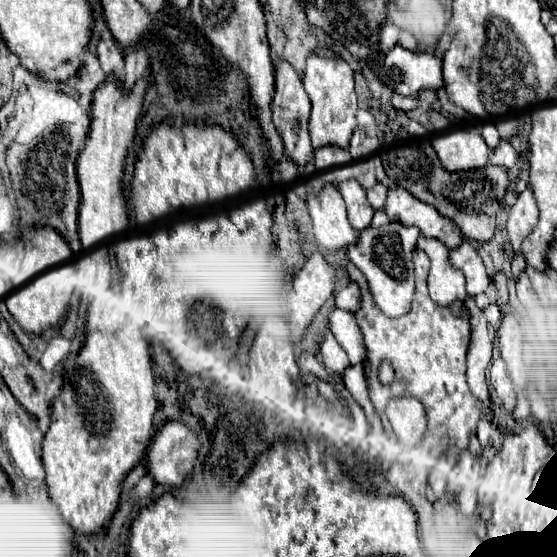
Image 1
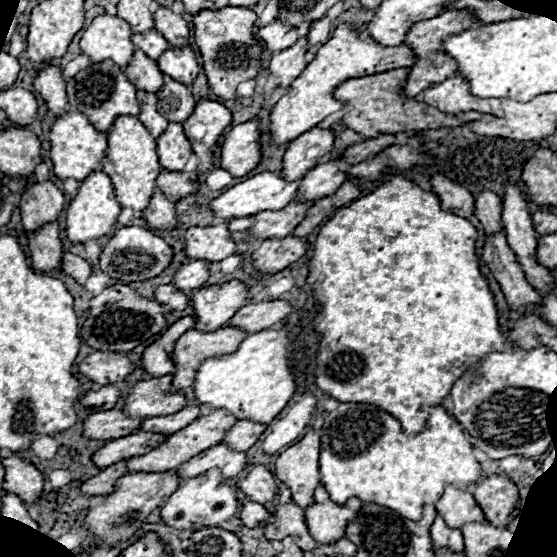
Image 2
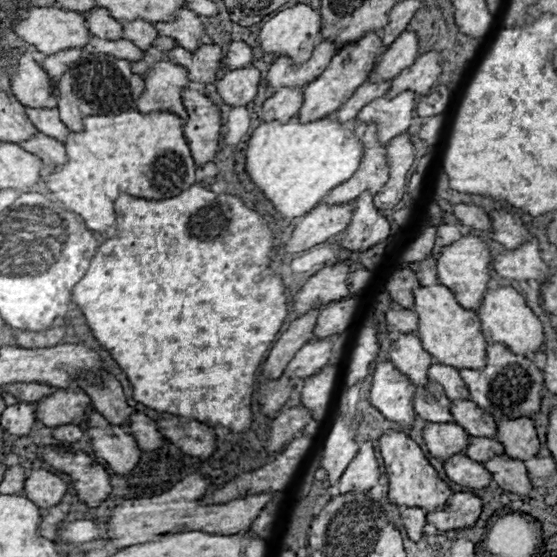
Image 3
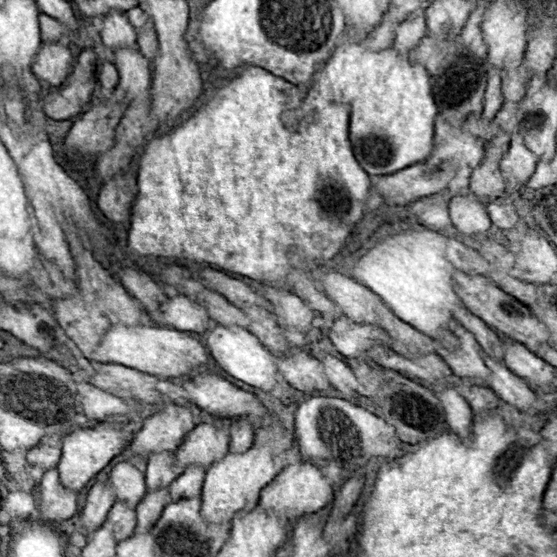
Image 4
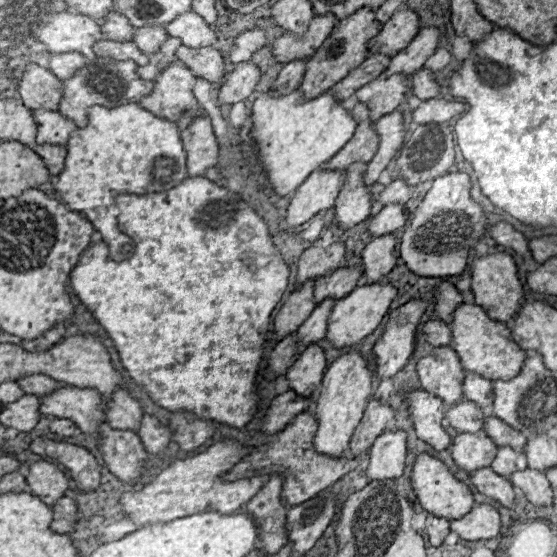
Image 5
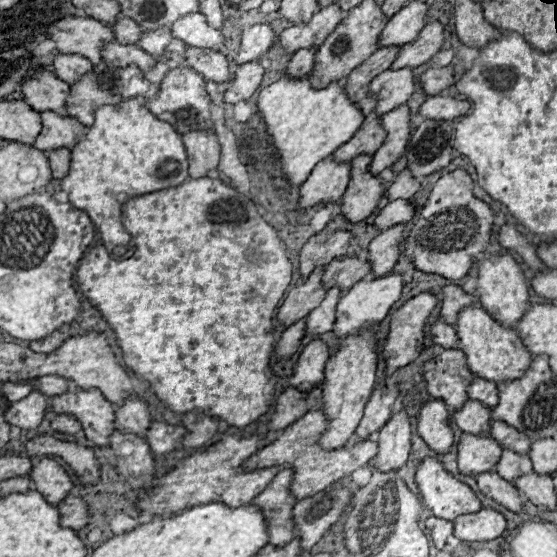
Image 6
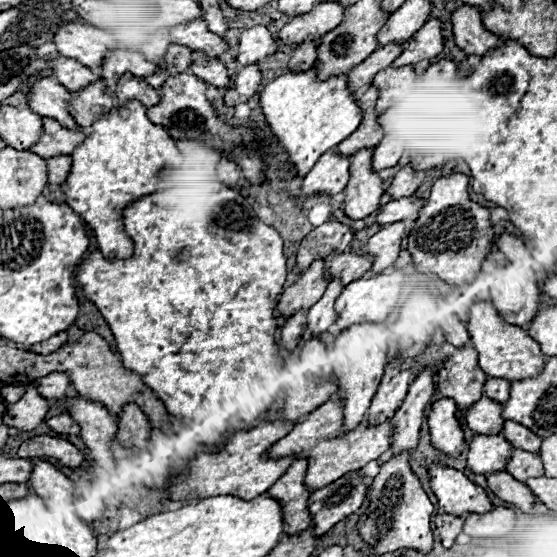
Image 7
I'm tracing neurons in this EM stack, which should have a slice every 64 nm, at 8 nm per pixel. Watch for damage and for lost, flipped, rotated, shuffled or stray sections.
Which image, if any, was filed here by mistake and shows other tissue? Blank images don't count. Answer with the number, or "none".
1

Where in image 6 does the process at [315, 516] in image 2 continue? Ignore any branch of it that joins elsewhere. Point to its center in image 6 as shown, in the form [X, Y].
[183, 102]

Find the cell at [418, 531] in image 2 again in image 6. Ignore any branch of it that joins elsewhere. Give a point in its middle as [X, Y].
[112, 88]

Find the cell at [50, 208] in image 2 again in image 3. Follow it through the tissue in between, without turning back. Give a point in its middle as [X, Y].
[526, 264]

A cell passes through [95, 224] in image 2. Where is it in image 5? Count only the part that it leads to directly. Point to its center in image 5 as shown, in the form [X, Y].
[497, 286]

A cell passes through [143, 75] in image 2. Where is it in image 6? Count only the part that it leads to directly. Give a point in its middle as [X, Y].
[505, 434]

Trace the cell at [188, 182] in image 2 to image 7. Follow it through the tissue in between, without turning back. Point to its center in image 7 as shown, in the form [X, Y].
[455, 332]

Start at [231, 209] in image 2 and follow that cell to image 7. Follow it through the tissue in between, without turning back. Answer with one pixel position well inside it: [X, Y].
[367, 299]

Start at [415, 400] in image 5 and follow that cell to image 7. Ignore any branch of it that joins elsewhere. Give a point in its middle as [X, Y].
[447, 436]

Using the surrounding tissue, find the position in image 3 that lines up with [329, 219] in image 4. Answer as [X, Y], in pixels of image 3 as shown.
[236, 227]

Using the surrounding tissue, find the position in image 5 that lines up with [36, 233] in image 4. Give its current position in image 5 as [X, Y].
[210, 516]

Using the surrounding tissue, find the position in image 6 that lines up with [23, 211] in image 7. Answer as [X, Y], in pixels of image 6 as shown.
[29, 208]

